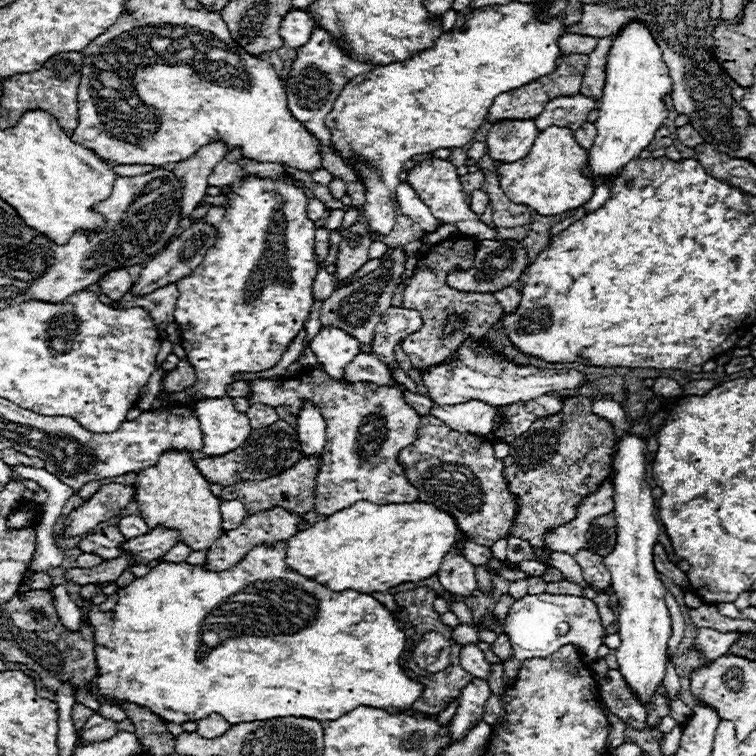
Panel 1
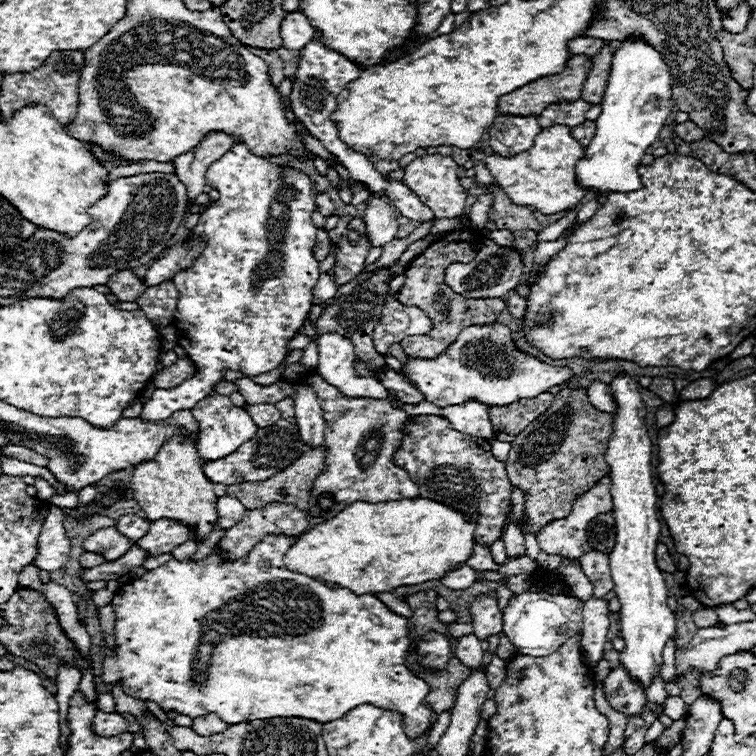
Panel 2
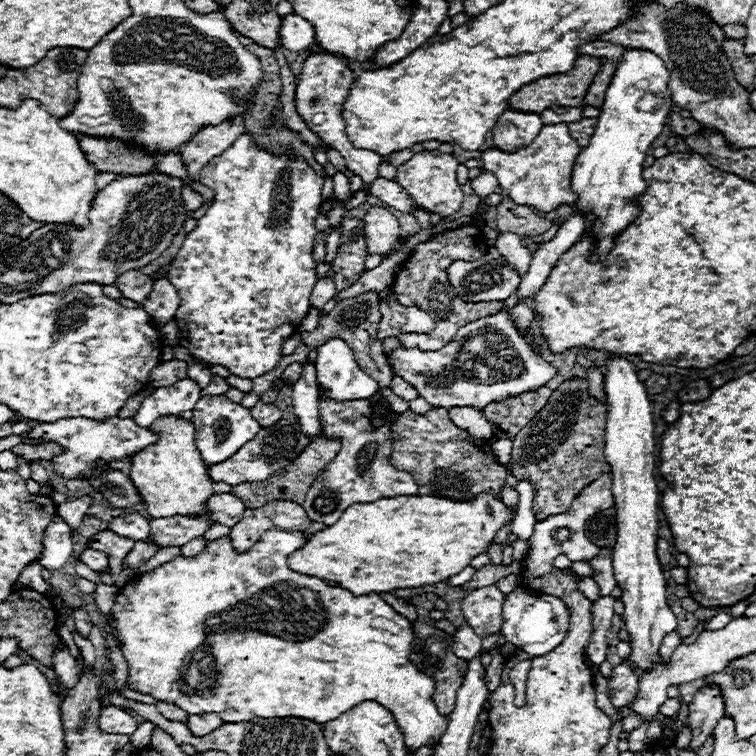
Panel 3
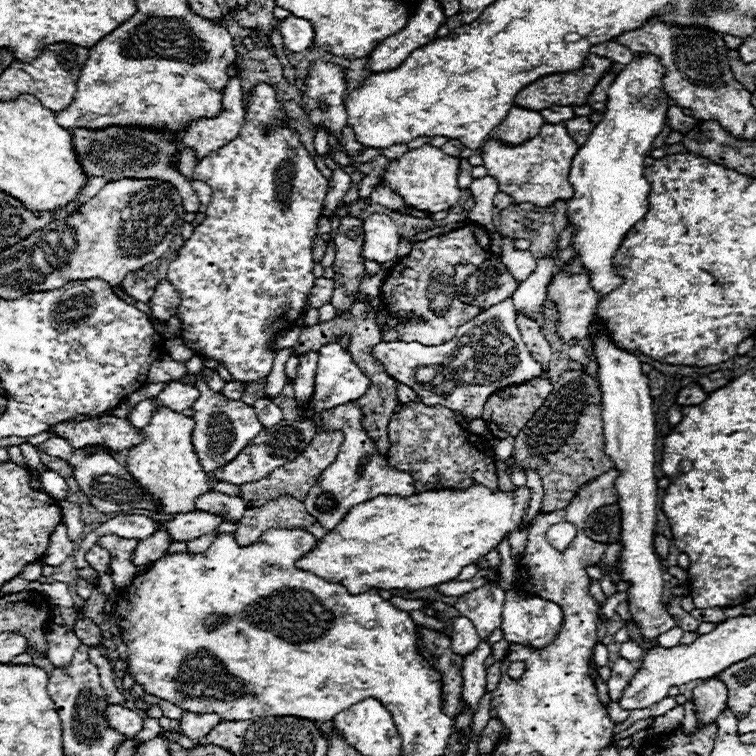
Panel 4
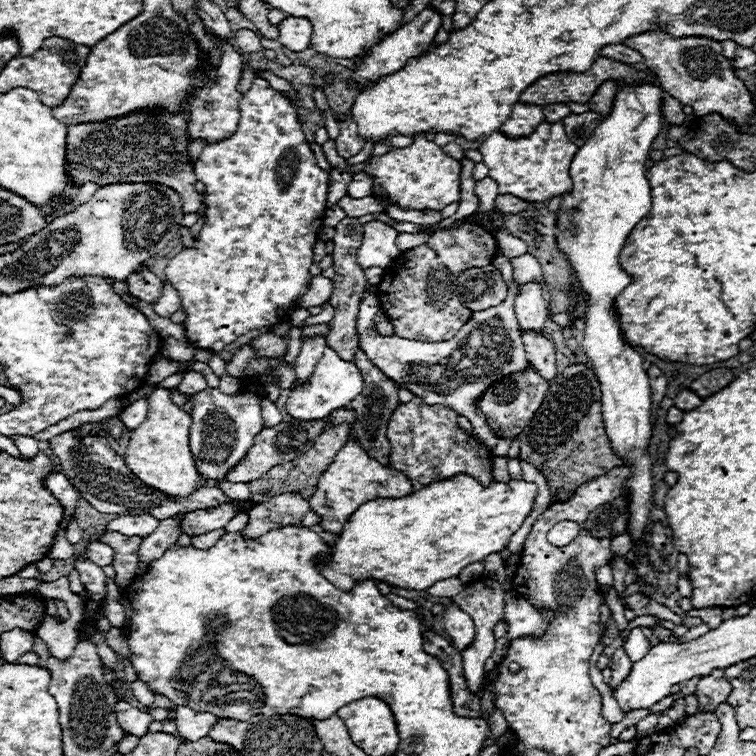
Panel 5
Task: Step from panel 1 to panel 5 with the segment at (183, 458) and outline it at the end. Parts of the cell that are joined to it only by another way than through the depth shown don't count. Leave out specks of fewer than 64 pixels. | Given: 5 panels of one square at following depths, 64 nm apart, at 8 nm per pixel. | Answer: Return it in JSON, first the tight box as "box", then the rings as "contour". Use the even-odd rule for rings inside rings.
{"box":[124,388,204,498],"contour":[[[156,388],[148,396],[148,420],[140,424],[140,428],[132,430],[130,442],[126,446],[124,460],[128,468],[154,490],[164,492],[170,498],[188,498],[200,486],[204,486],[202,474],[196,470],[196,462],[190,452],[188,436],[190,436],[190,414],[170,402],[170,390]]]}

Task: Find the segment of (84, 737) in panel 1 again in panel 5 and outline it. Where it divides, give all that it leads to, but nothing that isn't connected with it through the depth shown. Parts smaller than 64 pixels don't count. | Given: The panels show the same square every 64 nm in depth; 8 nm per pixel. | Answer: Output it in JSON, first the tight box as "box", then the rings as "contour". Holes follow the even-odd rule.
{"box":[112,700,154,738],"contour":[[[122,700],[116,702],[116,704],[112,706],[112,710],[114,710],[114,714],[116,714],[118,726],[120,726],[126,734],[132,734],[132,736],[138,736],[138,738],[146,734],[150,722],[154,720],[150,714],[146,714],[146,712],[138,710],[138,708],[130,706],[128,702],[122,702]]]}

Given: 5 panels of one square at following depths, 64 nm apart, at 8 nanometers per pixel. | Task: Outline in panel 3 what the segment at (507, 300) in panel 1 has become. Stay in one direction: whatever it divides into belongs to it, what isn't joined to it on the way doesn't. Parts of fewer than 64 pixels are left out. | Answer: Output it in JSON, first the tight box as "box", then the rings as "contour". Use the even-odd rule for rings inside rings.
{"box":[512,302,534,328],"contour":[[[516,302],[512,308],[512,318],[516,320],[516,324],[520,324],[522,328],[530,328],[532,320],[534,320],[534,310],[530,308],[530,304],[526,302]]]}

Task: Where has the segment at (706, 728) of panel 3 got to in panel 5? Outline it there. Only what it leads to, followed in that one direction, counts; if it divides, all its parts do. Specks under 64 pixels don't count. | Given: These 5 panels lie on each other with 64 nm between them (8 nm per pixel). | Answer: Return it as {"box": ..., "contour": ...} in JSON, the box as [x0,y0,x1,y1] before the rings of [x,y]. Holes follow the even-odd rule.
{"box":[696,670,732,712],"contour":[[[724,670],[712,672],[712,676],[704,676],[704,680],[698,682],[696,686],[696,698],[698,698],[698,708],[704,712],[714,712],[722,702],[726,702],[732,686],[724,678]]]}

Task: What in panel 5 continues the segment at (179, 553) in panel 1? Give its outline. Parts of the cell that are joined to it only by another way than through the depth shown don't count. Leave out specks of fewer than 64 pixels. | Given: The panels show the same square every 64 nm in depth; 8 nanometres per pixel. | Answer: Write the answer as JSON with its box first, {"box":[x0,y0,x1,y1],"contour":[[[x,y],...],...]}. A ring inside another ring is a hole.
{"box":[192,530,226,550],"contour":[[[214,530],[214,532],[202,534],[202,536],[194,536],[194,538],[192,538],[192,546],[194,546],[194,548],[200,548],[200,550],[206,550],[206,548],[214,546],[214,544],[220,540],[222,534],[226,534],[226,532],[224,532],[224,530]]]}

